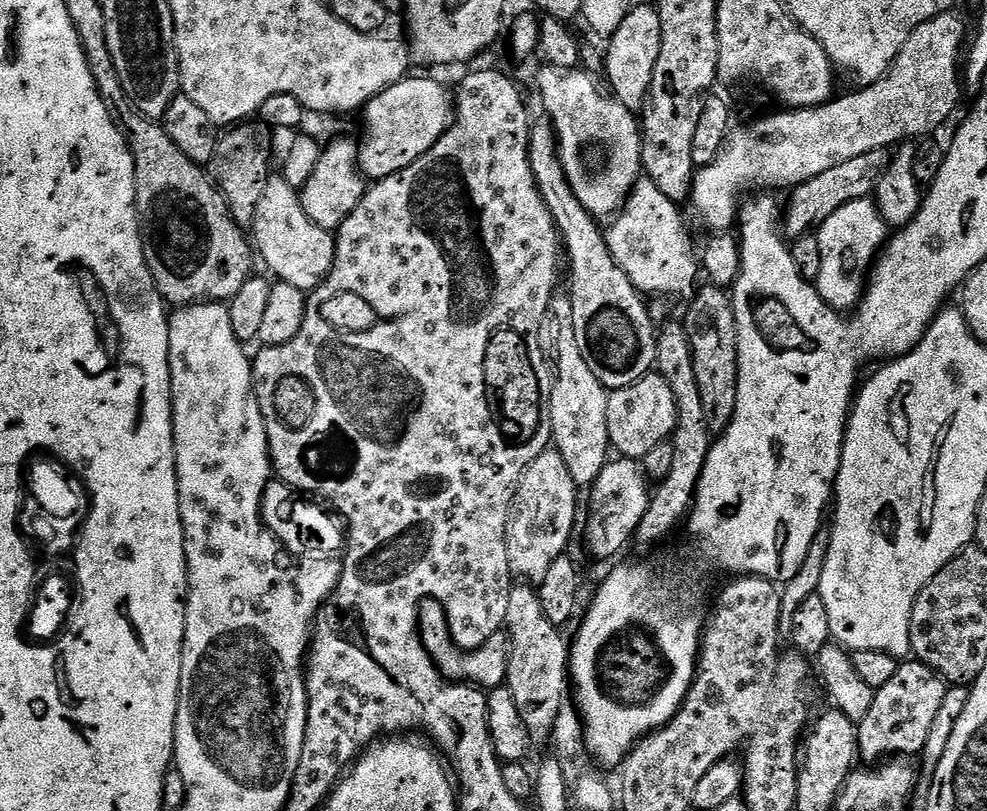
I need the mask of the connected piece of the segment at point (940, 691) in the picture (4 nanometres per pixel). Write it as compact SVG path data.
M915 658L905 659L894 670L894 678L890 678L886 686L876 689L874 703L870 705L866 718L858 722L856 741L860 747L859 759L884 762L889 758L919 757L948 690L949 685L934 670L930 670L930 666L921 664Z

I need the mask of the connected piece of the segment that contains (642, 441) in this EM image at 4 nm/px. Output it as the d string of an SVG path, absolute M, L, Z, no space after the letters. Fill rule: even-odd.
M653 370L625 388L614 388L608 393L606 402L606 426L608 427L608 442L616 448L621 457L643 461L654 446L671 441L672 431L676 428L678 406L674 402L674 394L662 378L659 371Z

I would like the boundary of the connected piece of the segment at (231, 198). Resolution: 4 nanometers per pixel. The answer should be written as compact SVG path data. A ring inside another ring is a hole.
M244 122L239 126L229 127L225 132L228 133L225 136L223 133L217 139L214 158L206 168L211 175L212 183L224 196L236 225L247 229L254 222L254 210L258 210L258 202L262 194L266 194L268 177L273 171L268 151L272 148L274 132L259 122Z

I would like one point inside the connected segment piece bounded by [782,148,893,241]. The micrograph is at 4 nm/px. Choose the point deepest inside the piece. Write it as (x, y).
(811, 203)

